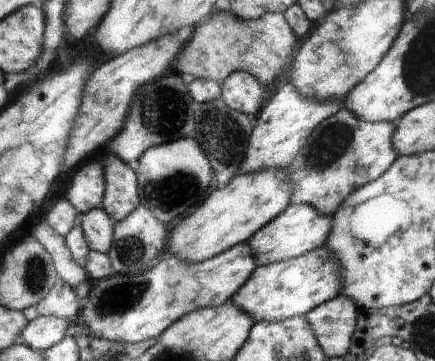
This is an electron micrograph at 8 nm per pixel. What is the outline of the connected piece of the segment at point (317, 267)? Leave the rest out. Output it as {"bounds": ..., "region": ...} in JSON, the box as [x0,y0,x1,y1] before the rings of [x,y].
{"bounds":[231,247,342,322],"region":[[[326,247],[315,249],[306,255],[259,266],[252,277],[231,298],[232,303],[251,315],[256,322],[282,321],[292,316],[305,316],[317,305],[342,294],[342,277],[338,261],[331,259]]]}

